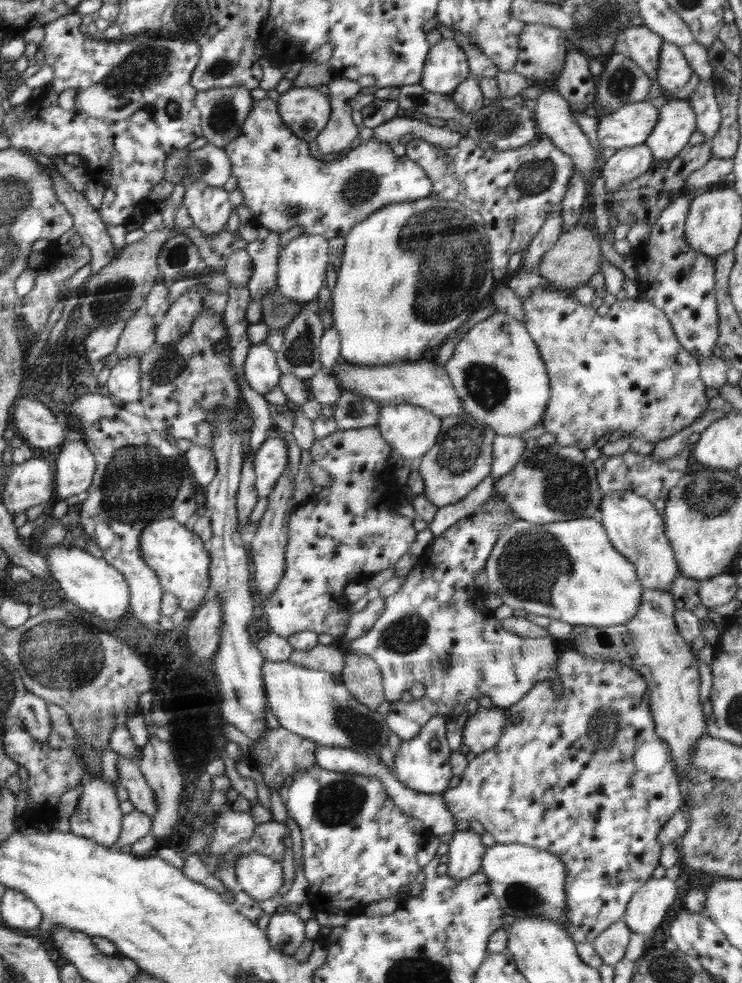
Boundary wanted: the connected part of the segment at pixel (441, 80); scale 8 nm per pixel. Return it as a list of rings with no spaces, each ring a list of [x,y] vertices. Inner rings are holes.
[[[442,39],[431,46],[419,83],[424,90],[451,96],[456,87],[472,73],[467,57],[455,40]]]

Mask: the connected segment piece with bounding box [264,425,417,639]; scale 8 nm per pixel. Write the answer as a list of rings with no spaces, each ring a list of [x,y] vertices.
[[[376,425],[337,431],[316,440],[309,452],[312,462],[320,466],[332,478],[332,482],[320,492],[312,493],[304,505],[292,510],[288,526],[289,542],[284,552],[286,570],[278,582],[278,588],[264,601],[264,616],[270,632],[281,637],[312,630],[318,634],[330,634],[335,639],[346,632],[352,616],[344,588],[350,583],[366,583],[377,572],[394,567],[416,540],[417,531],[410,517],[402,516],[394,509],[402,487],[391,476],[388,460],[393,450]]]

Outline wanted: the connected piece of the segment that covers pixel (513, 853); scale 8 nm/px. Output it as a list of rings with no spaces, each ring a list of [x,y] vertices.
[[[494,843],[486,850],[480,870],[486,874],[492,895],[508,916],[515,919],[543,917],[564,928],[569,912],[565,892],[567,869],[558,855],[525,844]]]

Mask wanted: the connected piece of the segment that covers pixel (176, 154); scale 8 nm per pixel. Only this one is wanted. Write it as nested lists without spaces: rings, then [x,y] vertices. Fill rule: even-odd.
[[[207,143],[196,150],[176,149],[164,161],[164,182],[172,182],[174,187],[181,184],[188,189],[194,182],[205,182],[210,187],[223,187],[232,175],[232,163],[224,149]]]

